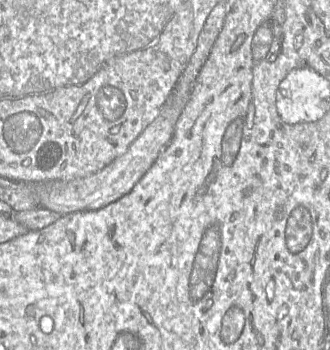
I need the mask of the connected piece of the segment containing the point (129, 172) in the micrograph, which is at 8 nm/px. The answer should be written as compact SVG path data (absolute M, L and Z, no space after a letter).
M174 88L157 118L145 128L124 154L102 170L82 178L32 184L38 195L39 207L52 210L60 215L95 211L116 202L130 193L171 141L177 120L189 98L188 94L175 92Z

